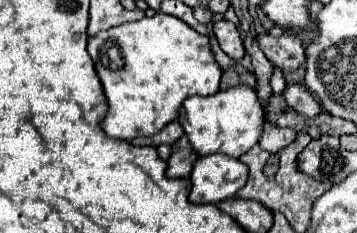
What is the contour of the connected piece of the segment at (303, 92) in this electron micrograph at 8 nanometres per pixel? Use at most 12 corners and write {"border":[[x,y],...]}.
{"border":[[288,85],[286,103],[304,117],[322,113],[322,105],[306,87]]}

